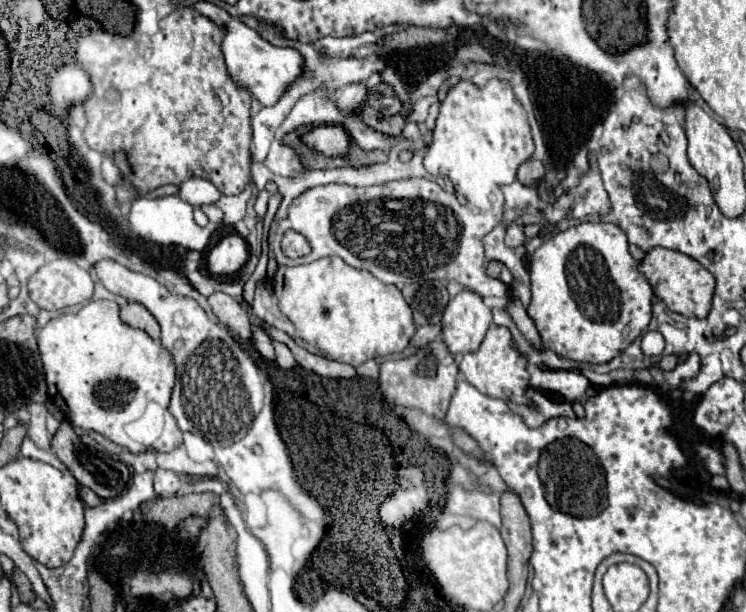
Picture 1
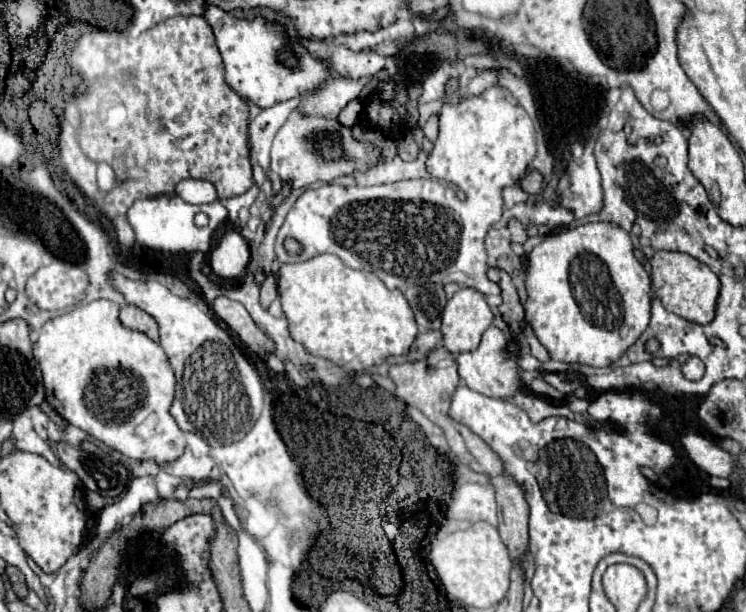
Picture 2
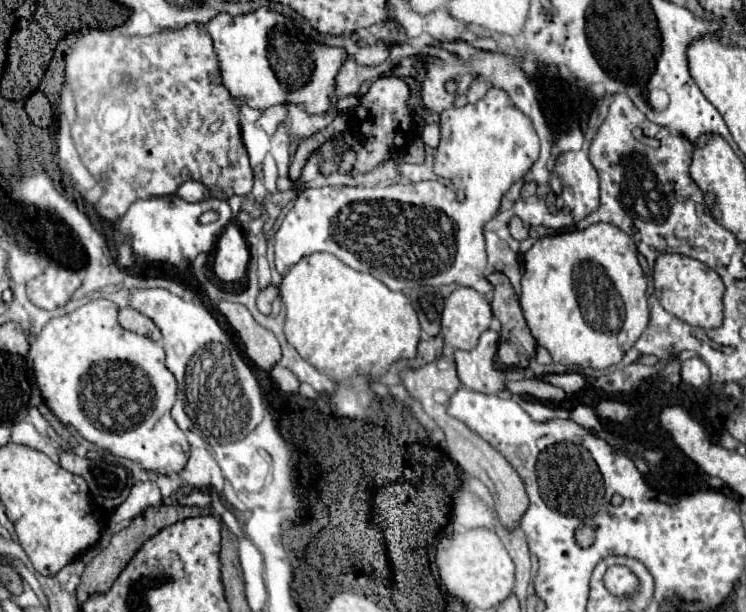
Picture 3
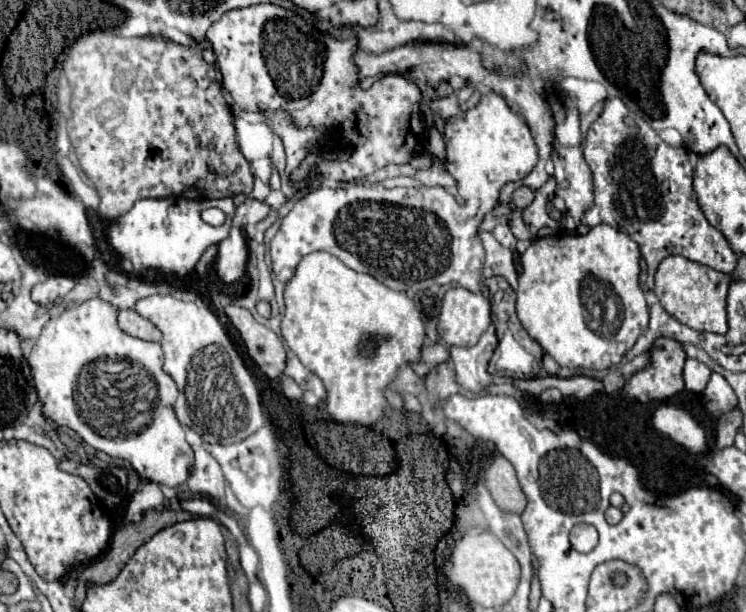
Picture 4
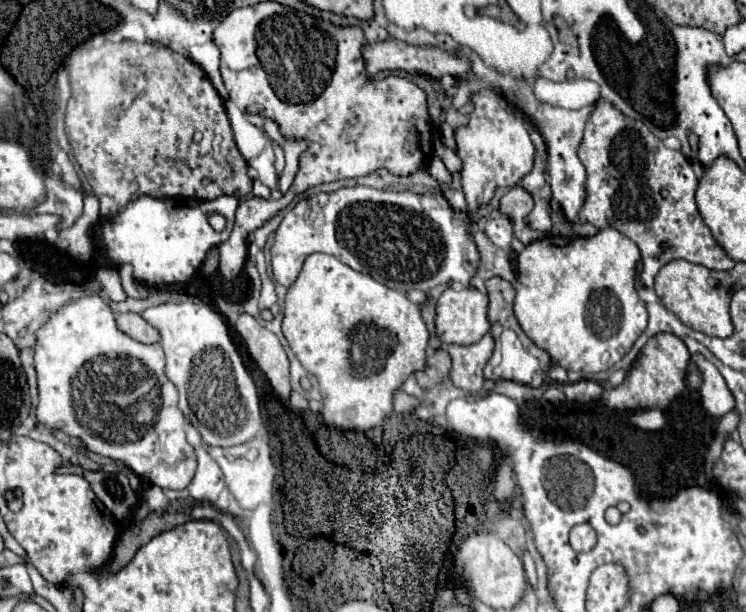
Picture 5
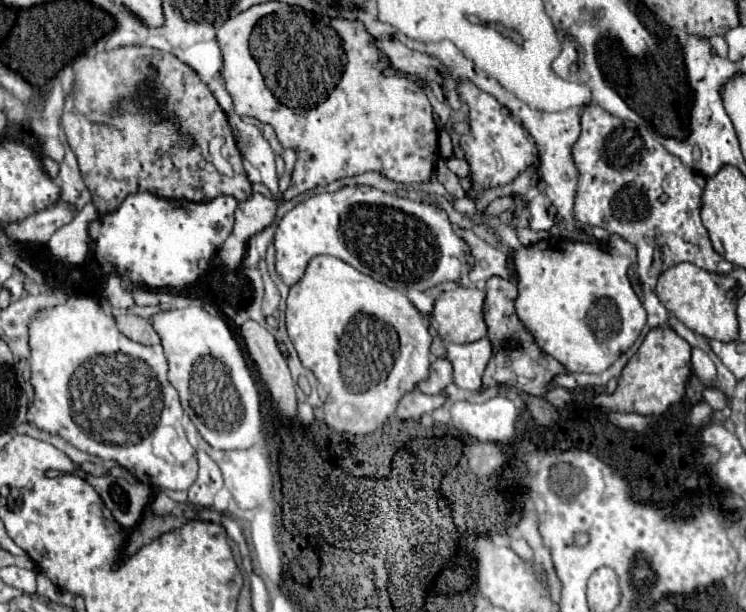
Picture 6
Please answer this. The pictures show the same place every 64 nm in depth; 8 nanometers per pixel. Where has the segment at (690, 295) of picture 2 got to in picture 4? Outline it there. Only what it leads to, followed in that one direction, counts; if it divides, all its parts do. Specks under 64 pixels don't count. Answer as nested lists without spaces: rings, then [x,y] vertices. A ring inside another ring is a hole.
[[[668,256],[660,262],[656,270],[656,288],[660,304],[668,314],[678,318],[682,324],[694,330],[706,332],[726,332],[726,292],[728,292],[728,276],[716,272],[704,264],[692,262],[684,256]]]

